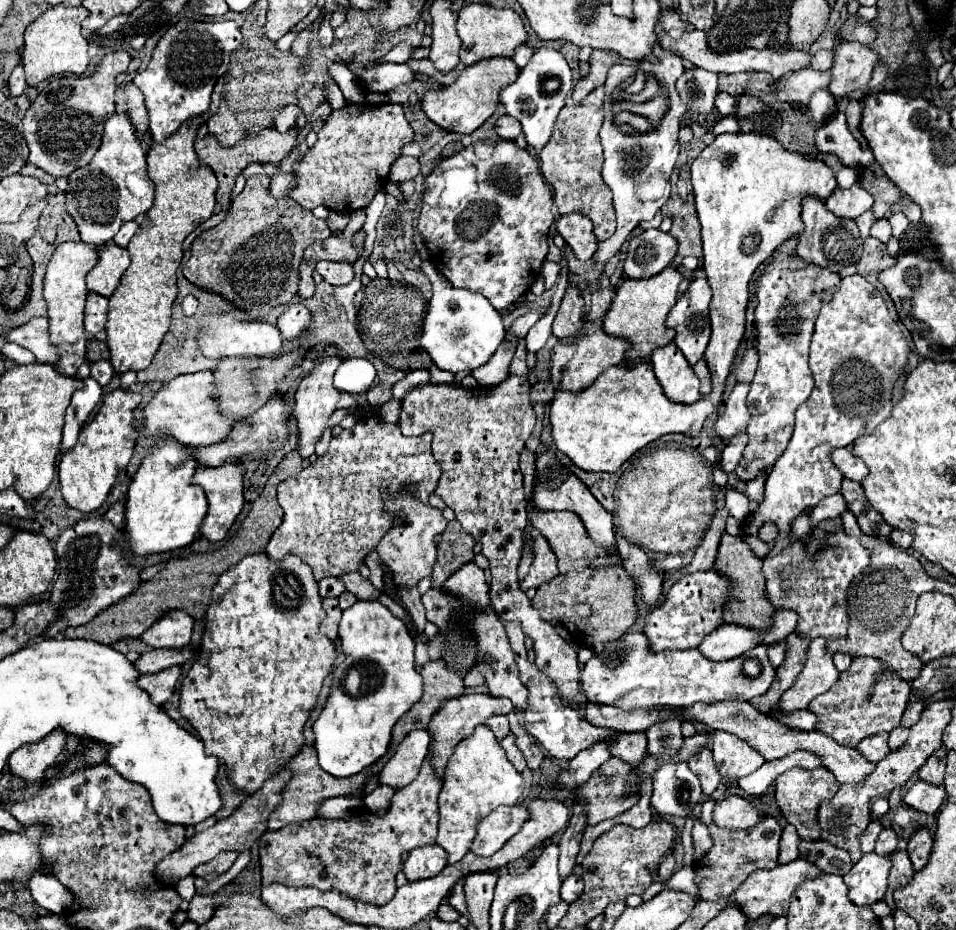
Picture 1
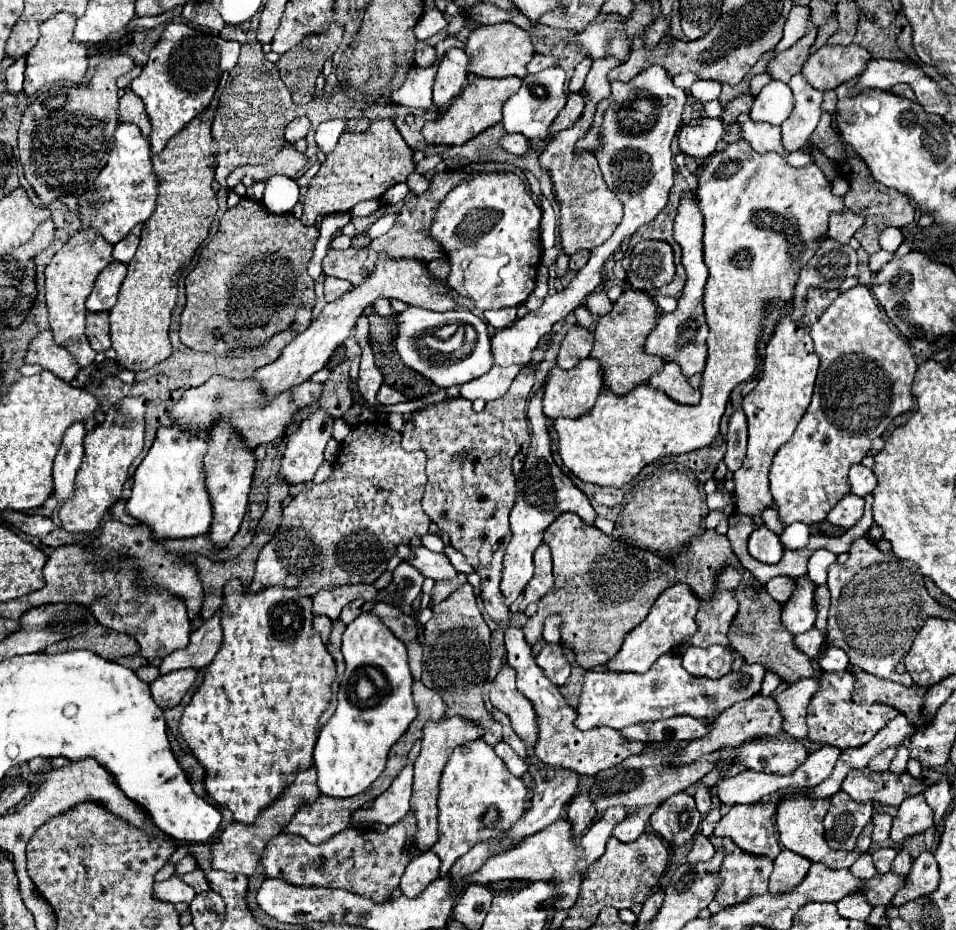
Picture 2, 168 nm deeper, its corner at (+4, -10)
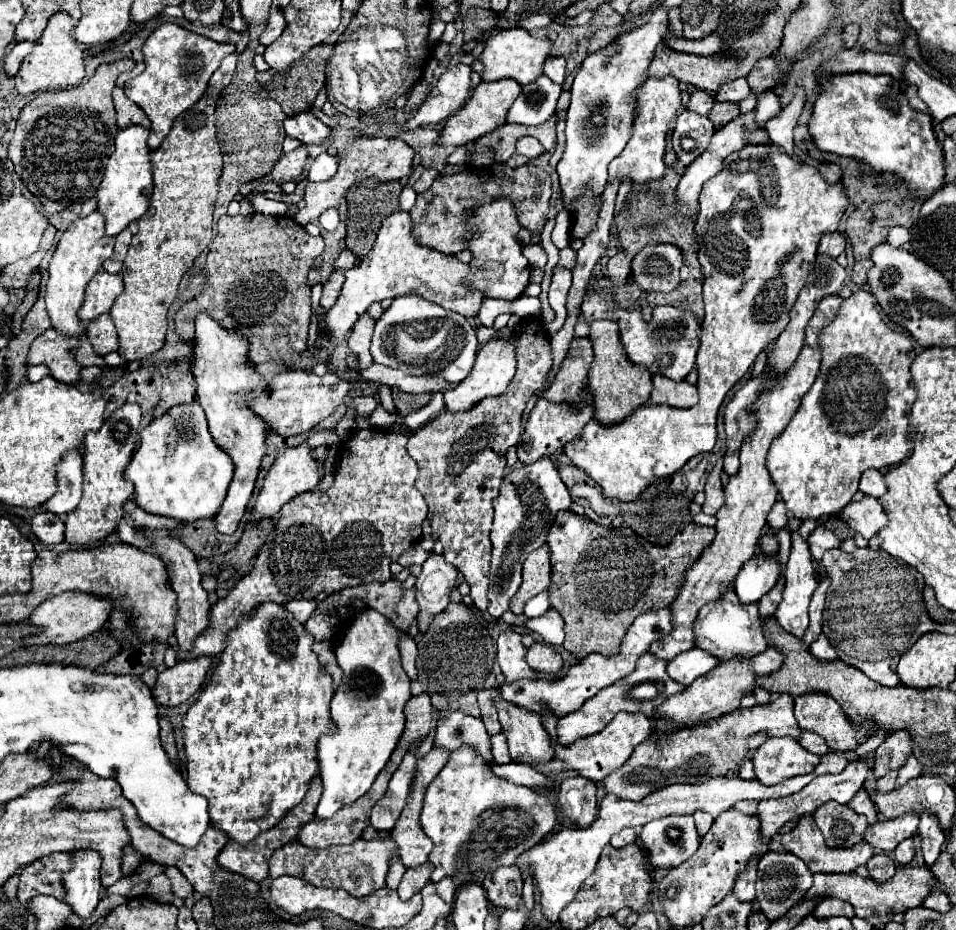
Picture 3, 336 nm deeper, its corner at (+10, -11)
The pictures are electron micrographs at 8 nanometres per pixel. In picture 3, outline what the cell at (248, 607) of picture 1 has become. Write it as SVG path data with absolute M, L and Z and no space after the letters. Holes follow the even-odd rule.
M259 605L253 615L241 619L237 629L229 631L227 647L209 685L183 719L187 785L191 791L207 797L213 827L241 845L275 827L289 809L301 803L309 789L309 779L319 775L317 739L337 729L329 713L333 697L331 675L325 673L311 645L313 637L305 633L303 625L283 605Z

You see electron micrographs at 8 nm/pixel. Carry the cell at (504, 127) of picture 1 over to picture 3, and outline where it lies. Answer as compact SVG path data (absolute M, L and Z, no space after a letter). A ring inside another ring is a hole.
M521 137L517 141L517 153L527 157L527 159L535 159L535 157L543 155L545 149L543 149L543 145L535 137Z

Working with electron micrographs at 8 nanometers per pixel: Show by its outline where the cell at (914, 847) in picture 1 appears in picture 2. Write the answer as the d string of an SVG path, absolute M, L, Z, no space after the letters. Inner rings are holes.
M921 852L911 866L911 872L905 878L903 888L893 898L893 906L901 906L909 900L915 900L919 896L931 894L939 884L939 868L935 862L935 856L931 852Z

